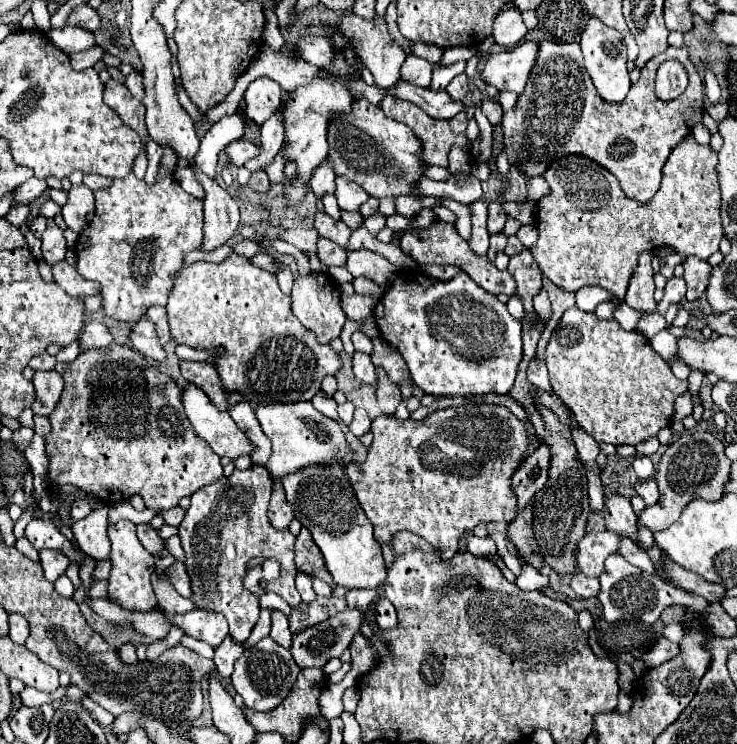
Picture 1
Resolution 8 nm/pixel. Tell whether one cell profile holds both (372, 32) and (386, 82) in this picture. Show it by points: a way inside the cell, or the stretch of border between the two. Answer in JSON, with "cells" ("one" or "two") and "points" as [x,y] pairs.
{"cells":"one","points":[[385,81]]}

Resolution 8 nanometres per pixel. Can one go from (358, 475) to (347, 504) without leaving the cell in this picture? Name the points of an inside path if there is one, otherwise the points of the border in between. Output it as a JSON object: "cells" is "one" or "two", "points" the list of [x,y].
{"cells":"two","points":[[345,470],[353,493],[363,508],[370,524],[373,526],[375,539],[379,542]]}

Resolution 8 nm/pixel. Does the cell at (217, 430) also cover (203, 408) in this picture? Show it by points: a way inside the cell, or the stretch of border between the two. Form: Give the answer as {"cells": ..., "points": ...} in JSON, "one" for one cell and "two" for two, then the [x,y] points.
{"cells":"one","points":[[215,420]]}

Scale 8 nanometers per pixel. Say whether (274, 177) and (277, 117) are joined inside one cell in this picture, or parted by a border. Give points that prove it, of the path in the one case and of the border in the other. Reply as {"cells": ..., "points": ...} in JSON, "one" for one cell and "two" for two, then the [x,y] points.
{"cells":"two","points":[[265,170],[273,162],[275,155],[277,155],[277,153],[282,149],[282,146],[285,144]]}

